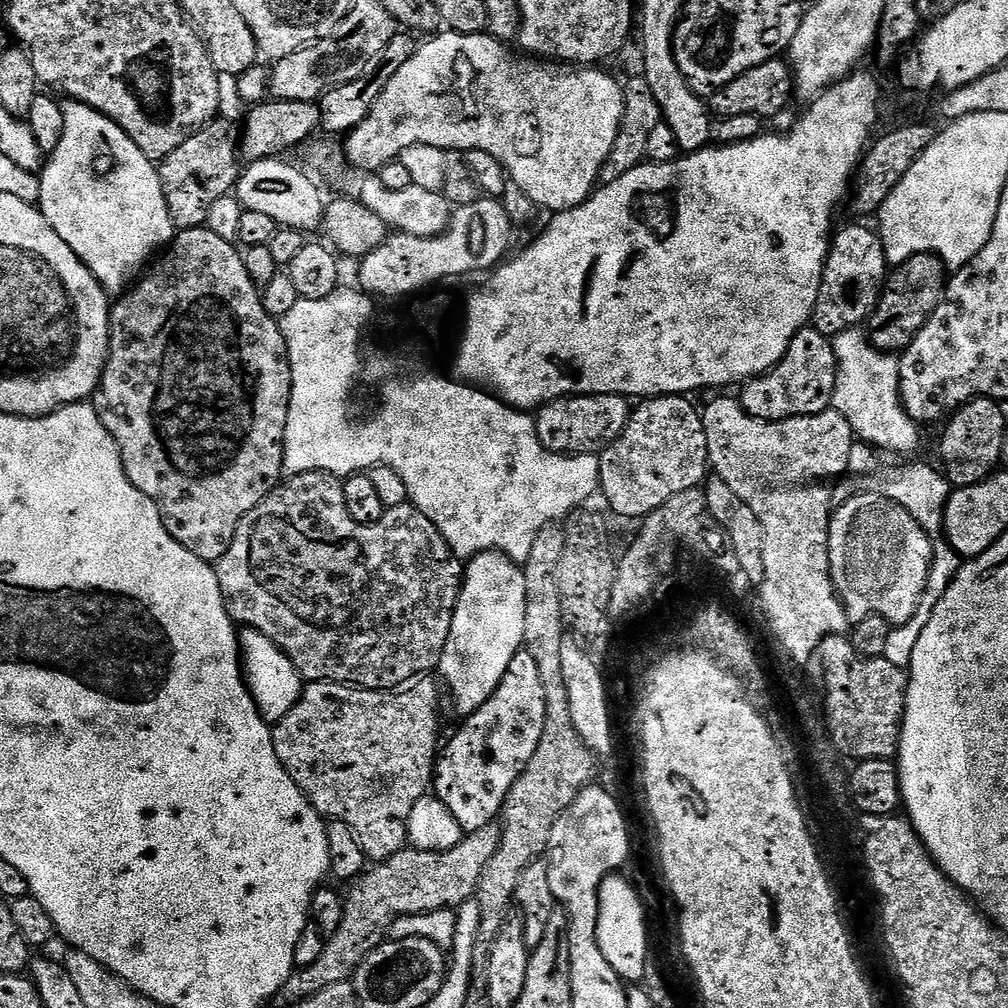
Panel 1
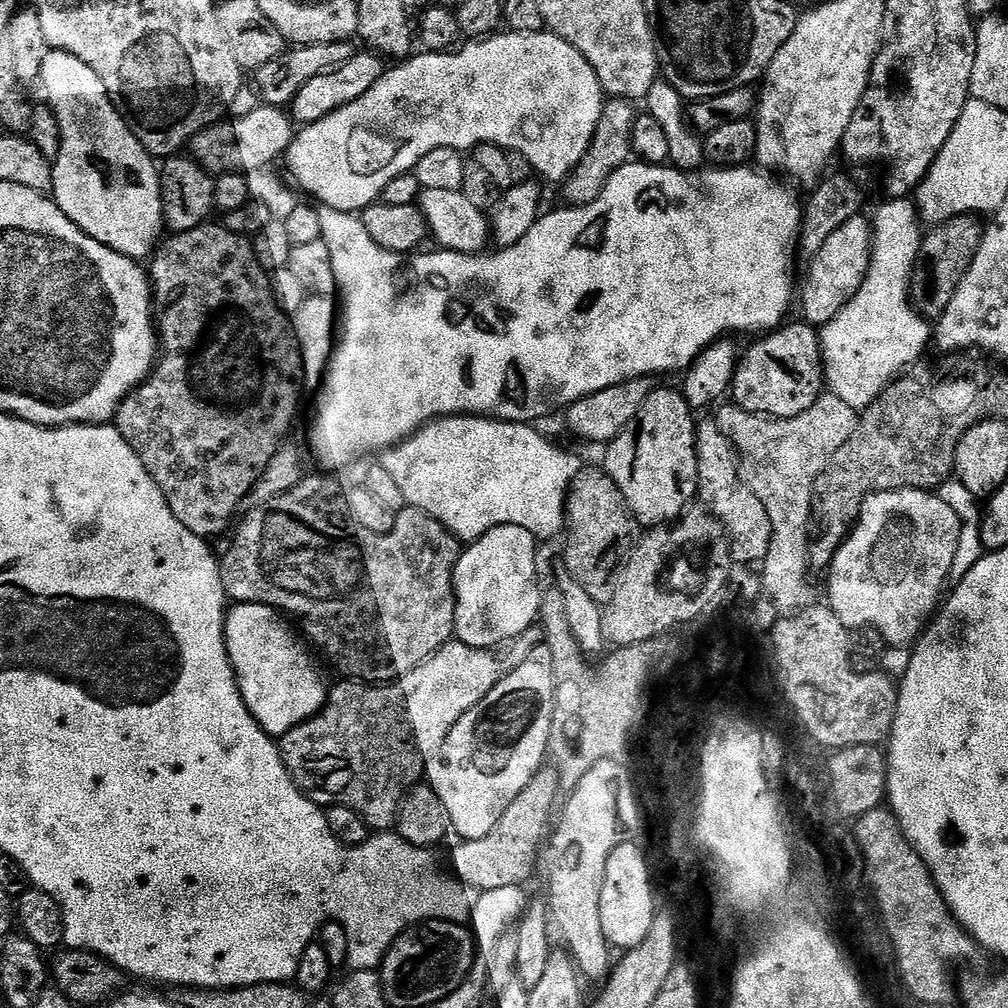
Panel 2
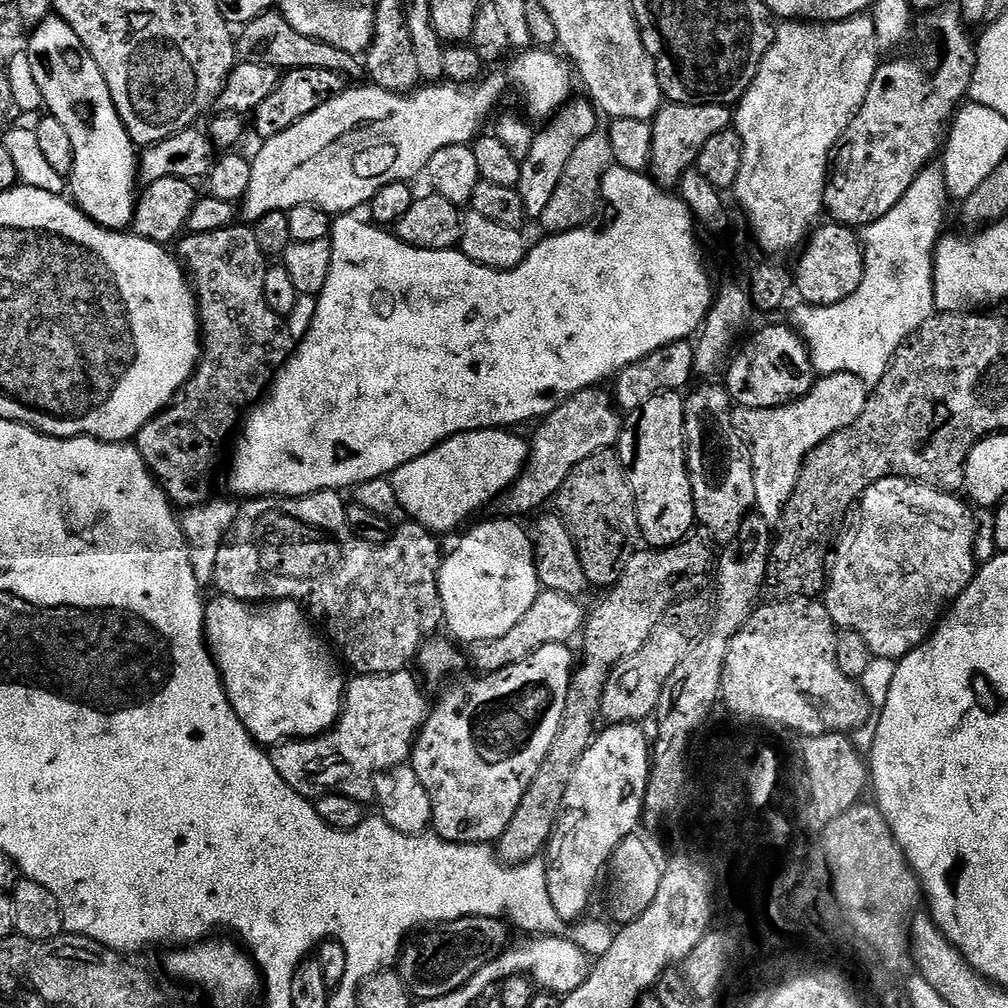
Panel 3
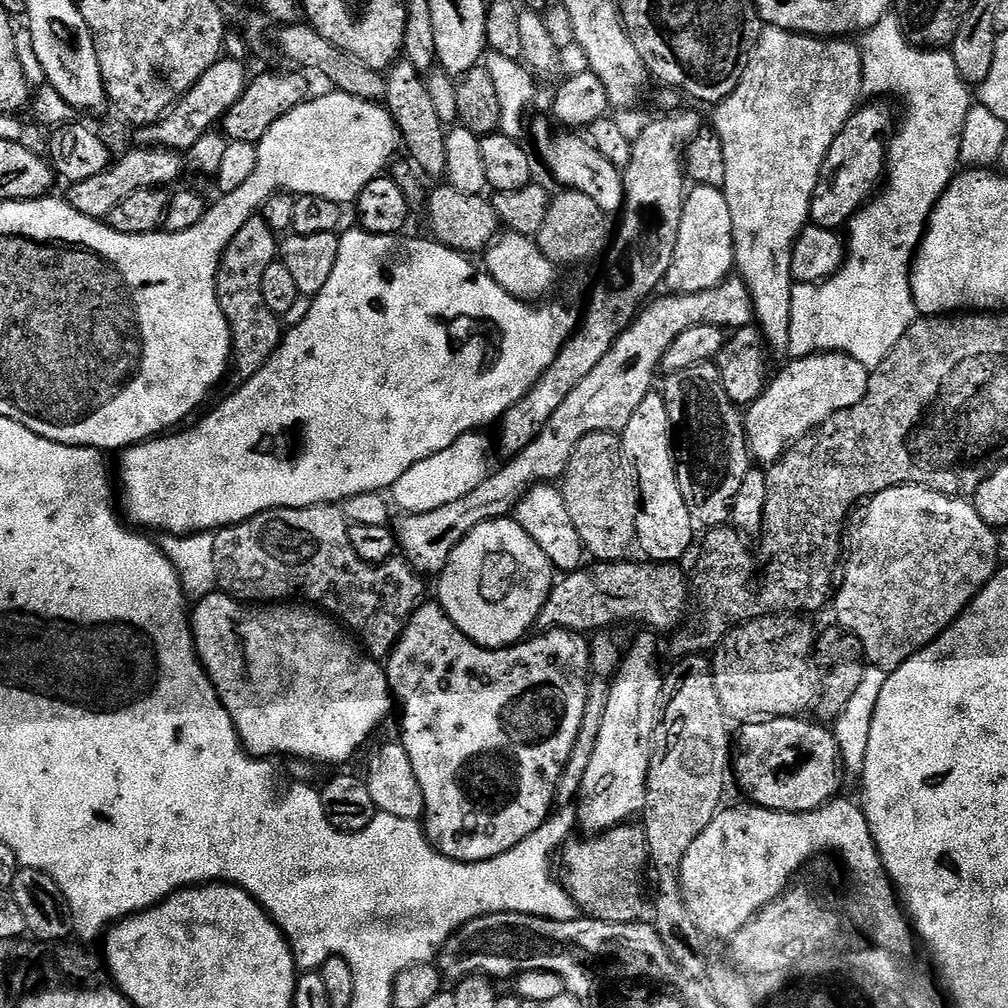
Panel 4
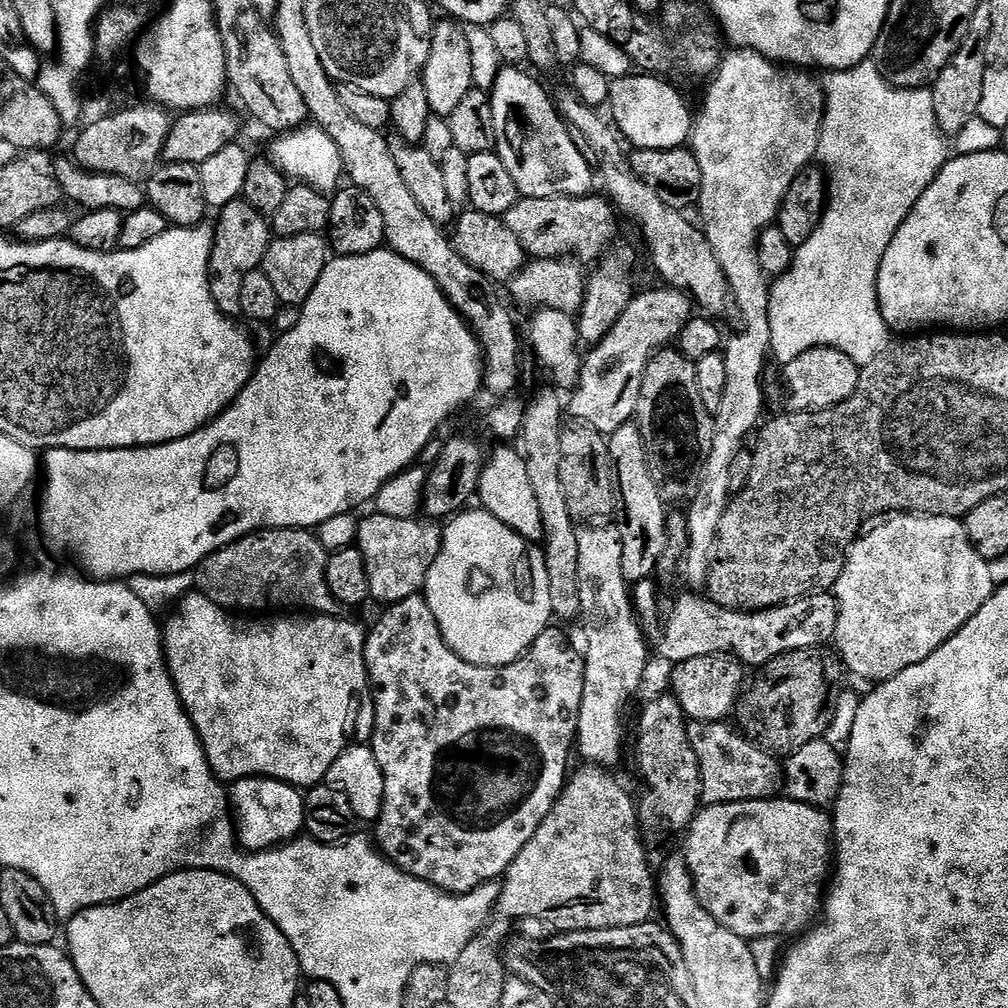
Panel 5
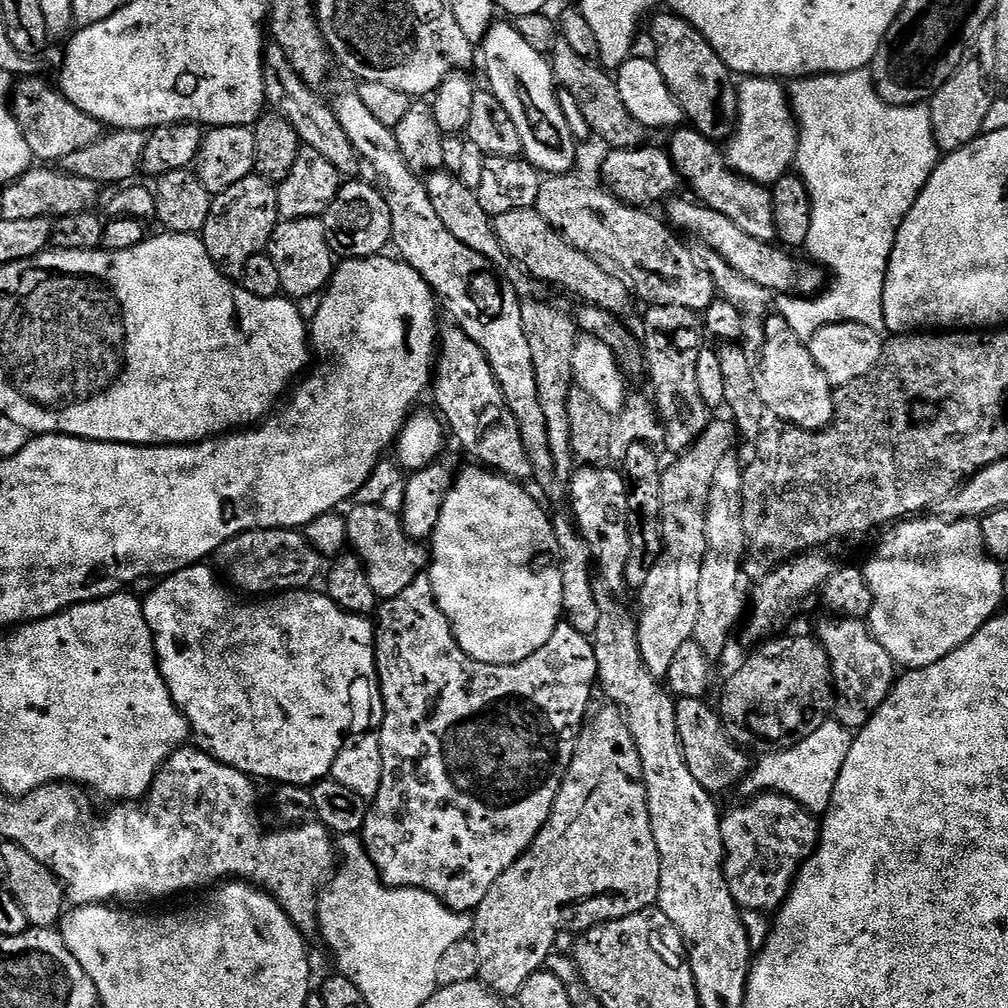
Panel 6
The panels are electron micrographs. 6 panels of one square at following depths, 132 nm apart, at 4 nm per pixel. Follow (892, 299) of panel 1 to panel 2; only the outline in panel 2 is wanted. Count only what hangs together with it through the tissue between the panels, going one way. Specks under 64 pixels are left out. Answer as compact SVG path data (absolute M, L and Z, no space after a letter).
M975 215L955 216L945 224L935 225L932 232L920 242L920 258L915 272L912 274L912 290L910 299L912 307L925 318L938 318L950 306L950 298L954 298L954 290L966 278L966 270L974 262L974 254L978 254L978 246L984 237L985 225L979 224Z

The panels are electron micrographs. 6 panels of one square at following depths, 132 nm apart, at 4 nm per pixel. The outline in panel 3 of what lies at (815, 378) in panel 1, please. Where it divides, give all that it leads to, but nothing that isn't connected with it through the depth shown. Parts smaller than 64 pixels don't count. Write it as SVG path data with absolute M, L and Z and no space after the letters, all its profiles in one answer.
M772 324L769 328L754 333L752 337L749 335L743 341L744 349L742 344L739 351L731 357L726 368L726 387L739 407L777 408L789 404L791 400L799 400L812 389L814 373L808 345L804 343L799 332L788 328Z

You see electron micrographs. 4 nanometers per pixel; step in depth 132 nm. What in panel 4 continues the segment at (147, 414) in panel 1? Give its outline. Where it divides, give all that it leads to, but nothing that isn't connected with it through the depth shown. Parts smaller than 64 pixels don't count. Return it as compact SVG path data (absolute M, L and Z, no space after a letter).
M249 226L236 235L231 249L220 259L220 269L216 275L216 293L218 302L232 328L232 362L231 371L236 372L237 381L249 380L274 354L282 339L281 317L266 306L262 298L262 274L271 264L277 263L275 251L264 252L264 247L274 239L274 233L265 226Z

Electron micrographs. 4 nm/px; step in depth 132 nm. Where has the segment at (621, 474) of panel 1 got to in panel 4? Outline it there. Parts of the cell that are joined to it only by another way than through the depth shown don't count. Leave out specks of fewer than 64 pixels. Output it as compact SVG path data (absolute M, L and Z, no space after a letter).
M653 390L646 398L642 398L638 410L630 418L630 422L622 433L622 451L627 463L635 468L636 482L639 491L639 510L635 543L645 552L652 562L680 562L692 544L692 528L694 521L686 506L686 498L682 498L682 490L676 477L677 453L674 451L674 429L672 419L666 410L666 402L659 391Z

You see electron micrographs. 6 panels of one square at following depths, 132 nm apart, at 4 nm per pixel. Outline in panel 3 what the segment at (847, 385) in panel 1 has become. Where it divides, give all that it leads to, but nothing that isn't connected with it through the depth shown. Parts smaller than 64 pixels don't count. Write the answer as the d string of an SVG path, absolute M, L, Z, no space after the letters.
M943 167L921 170L902 202L890 214L862 229L864 273L858 290L850 298L830 306L799 305L791 323L808 345L813 373L829 376L845 372L854 374L865 385L874 386L886 374L900 345L933 316L936 303L932 258L945 231L944 207L948 203Z

